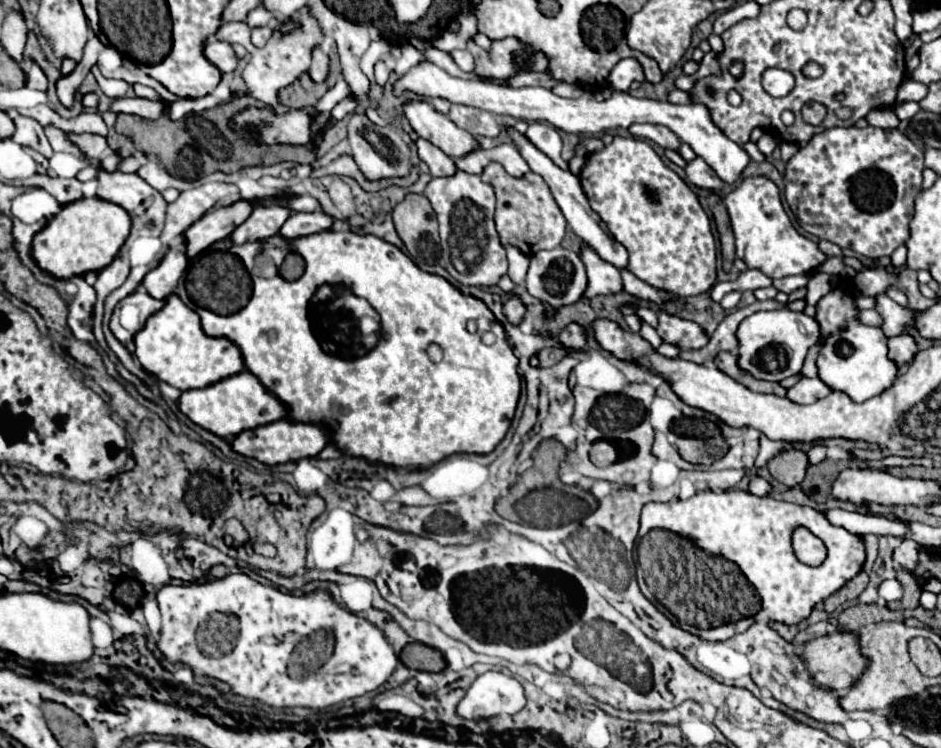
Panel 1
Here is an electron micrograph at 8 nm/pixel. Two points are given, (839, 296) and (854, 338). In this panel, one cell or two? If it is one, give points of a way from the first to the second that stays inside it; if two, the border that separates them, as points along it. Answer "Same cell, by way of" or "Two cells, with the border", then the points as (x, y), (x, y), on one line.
Same cell, by way of (852, 332)

